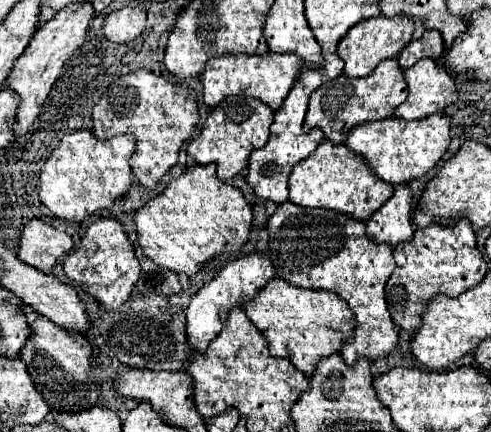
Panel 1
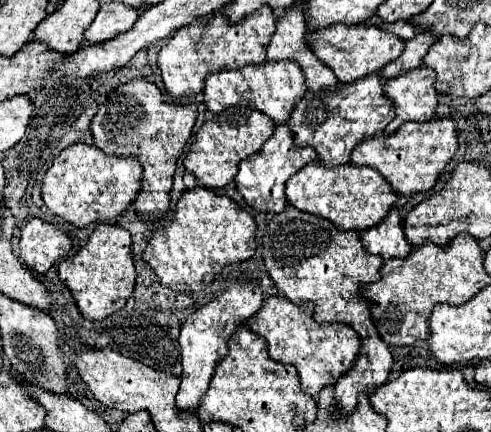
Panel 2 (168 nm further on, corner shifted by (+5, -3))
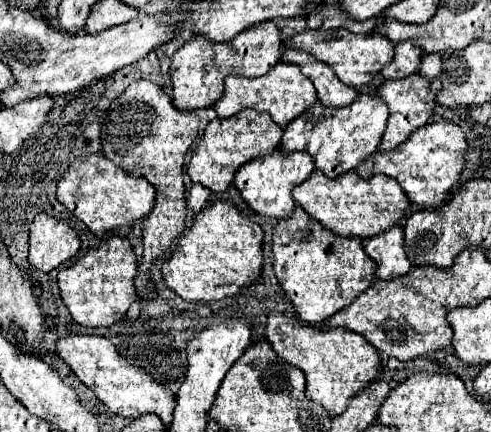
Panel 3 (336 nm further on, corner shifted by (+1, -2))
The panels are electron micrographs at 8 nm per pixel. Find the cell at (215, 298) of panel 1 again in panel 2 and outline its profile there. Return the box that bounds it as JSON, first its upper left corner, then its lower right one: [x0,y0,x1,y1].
[177,282,263,412]

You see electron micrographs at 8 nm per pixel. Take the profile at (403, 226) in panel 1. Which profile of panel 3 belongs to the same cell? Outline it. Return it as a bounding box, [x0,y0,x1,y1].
[363,225,411,279]

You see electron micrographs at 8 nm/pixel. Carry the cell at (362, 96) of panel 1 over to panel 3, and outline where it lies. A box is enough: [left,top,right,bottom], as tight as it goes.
[281,93,389,177]

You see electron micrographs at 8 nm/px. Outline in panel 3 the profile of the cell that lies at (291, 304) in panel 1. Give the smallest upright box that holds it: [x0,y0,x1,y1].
[265,311,381,415]

